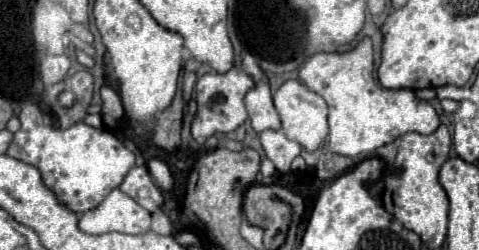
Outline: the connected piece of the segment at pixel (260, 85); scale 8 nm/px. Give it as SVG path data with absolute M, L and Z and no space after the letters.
M243 52L241 68L255 82L255 86L245 96L245 106L247 106L253 130L255 132L263 132L267 128L279 130L281 122L279 122L277 108L275 108L275 100L271 98L271 88L269 88L267 74L257 64L257 58L253 58L253 54L249 54L249 52Z

